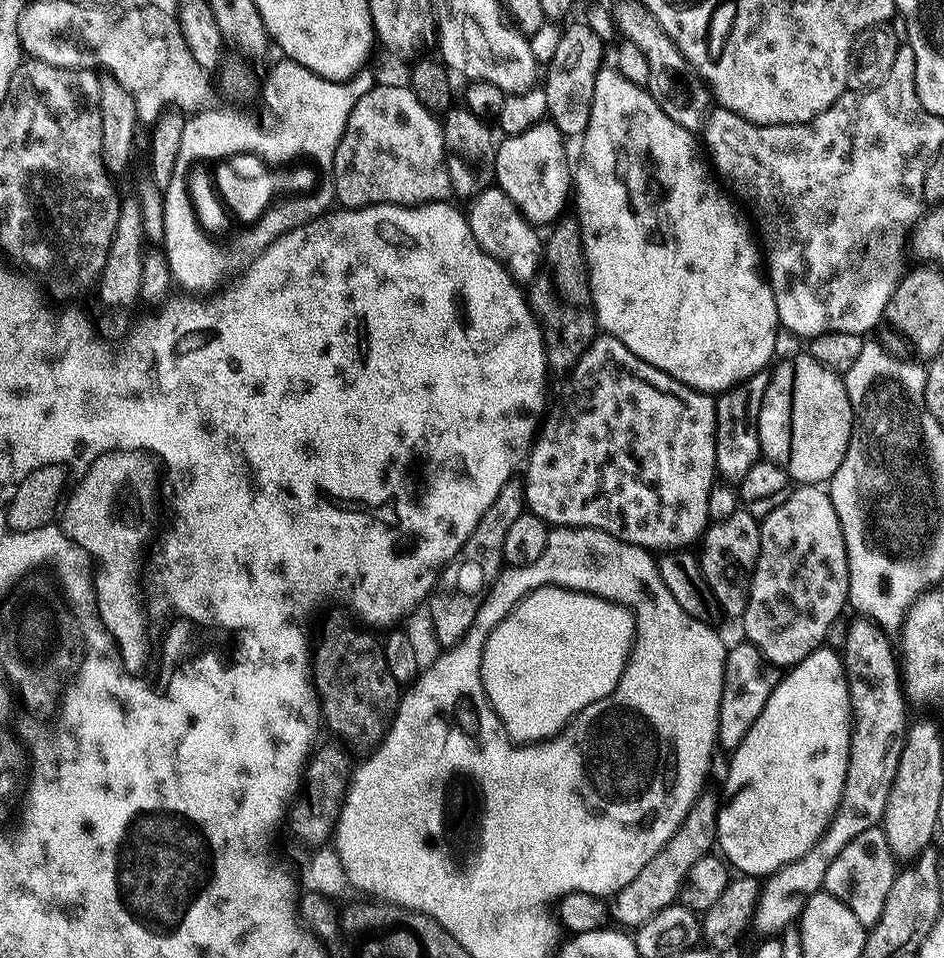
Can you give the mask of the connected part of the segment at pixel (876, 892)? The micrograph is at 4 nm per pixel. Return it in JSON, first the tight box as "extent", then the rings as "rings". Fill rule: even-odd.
{"extent":[822,826,898,926],"rings":[[[877,826],[858,834],[833,858],[826,870],[822,888],[841,900],[850,914],[858,918],[858,922],[871,926],[878,922],[882,906],[886,906],[886,894],[890,894],[897,871],[898,864],[887,844],[884,829]]]}

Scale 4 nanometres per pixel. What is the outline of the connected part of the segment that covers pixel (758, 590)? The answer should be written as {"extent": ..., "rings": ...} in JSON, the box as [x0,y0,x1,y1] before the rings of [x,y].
{"extent":[750,484,848,641],"rings":[[[801,484],[789,491],[786,502],[778,506],[769,516],[759,521],[760,551],[756,558],[756,568],[752,571],[750,595],[759,608],[764,608],[766,598],[782,598],[784,615],[798,622],[798,641],[808,638],[807,628],[827,633],[827,628],[840,616],[840,611],[848,604],[848,558],[846,542],[843,540],[842,526],[838,513],[834,510],[827,487],[815,484]]]}

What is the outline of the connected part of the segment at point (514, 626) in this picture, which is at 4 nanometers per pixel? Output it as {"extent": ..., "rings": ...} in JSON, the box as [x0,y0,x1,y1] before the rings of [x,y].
{"extent":[480,586,637,743],"rings":[[[549,586],[534,589],[513,606],[512,612],[504,620],[498,622],[485,642],[480,668],[483,695],[486,697],[487,703],[492,705],[496,716],[503,720],[504,728],[515,743],[535,743],[551,739],[553,736],[559,735],[568,725],[569,720],[583,712],[586,706],[598,704],[602,698],[606,698],[616,689],[620,675],[623,674],[624,668],[628,664],[628,657],[632,655],[632,642],[636,638],[637,631],[637,617],[633,616],[624,605],[618,604],[614,600],[604,600],[586,592],[573,592],[571,588]]]}

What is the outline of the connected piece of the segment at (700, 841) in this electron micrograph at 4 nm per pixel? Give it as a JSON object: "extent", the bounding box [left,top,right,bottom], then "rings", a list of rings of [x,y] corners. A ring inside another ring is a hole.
{"extent":[614,794,718,926],"rings":[[[708,794],[697,795],[695,802],[688,807],[688,812],[681,819],[678,830],[672,832],[664,847],[657,851],[645,864],[640,865],[638,874],[622,891],[614,897],[616,916],[624,924],[639,926],[644,923],[657,909],[671,905],[677,899],[684,875],[713,847],[716,840],[716,822],[718,819],[718,804],[708,797]]]}

